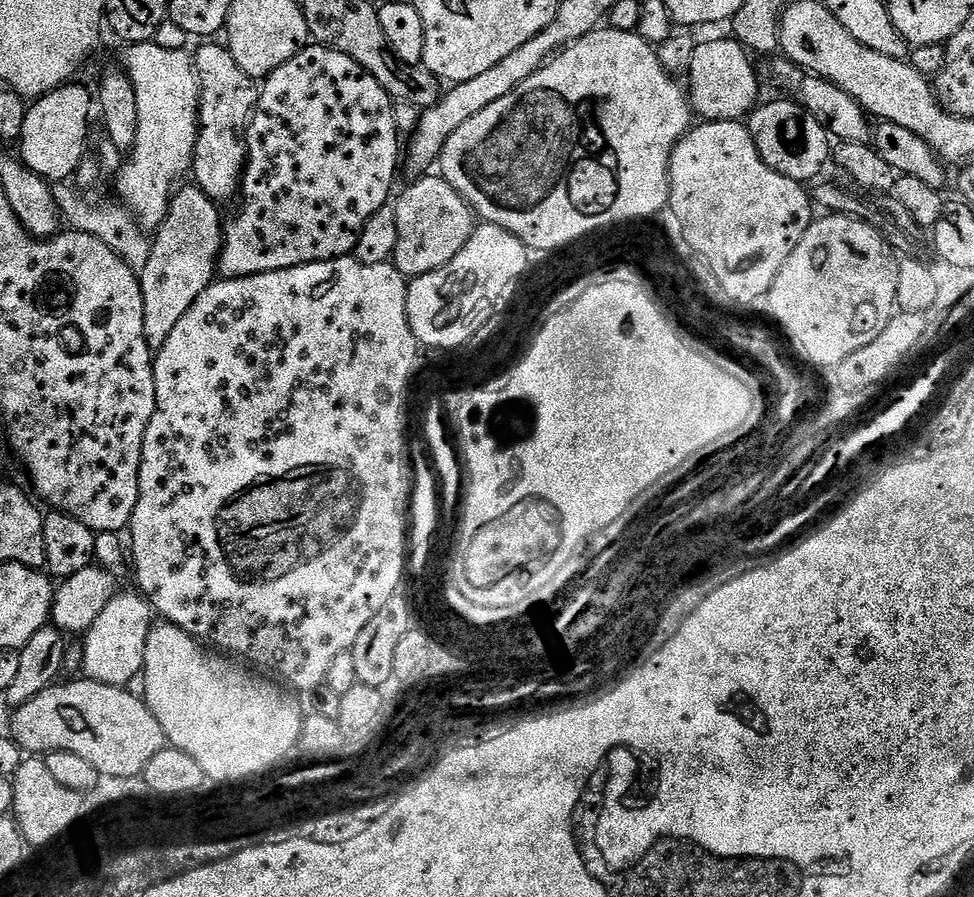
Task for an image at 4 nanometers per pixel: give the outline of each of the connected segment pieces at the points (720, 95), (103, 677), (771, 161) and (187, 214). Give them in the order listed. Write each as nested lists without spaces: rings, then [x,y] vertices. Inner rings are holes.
[[[734,38],[696,45],[688,73],[688,93],[689,103],[701,119],[708,122],[742,120],[755,109],[760,88],[749,58],[746,48]]]
[[[132,592],[125,596],[124,593],[117,594],[113,600],[106,602],[106,610],[102,610],[98,618],[94,618],[94,626],[83,637],[82,670],[87,679],[123,688],[131,685],[131,680],[143,673],[146,638],[154,623],[154,609],[143,595]]]
[[[784,99],[788,100],[761,103],[747,117],[748,133],[754,138],[754,146],[758,146],[758,154],[766,162],[766,166],[791,180],[815,181],[815,176],[830,164],[830,157],[834,152],[830,133],[822,127],[818,118],[811,116],[795,99]]]
[[[195,183],[177,187],[172,193],[172,199],[168,202],[168,212],[164,216],[159,228],[155,229],[152,249],[150,250],[150,262],[138,273],[140,289],[144,299],[144,337],[153,350],[160,349],[170,338],[174,326],[182,322],[182,314],[194,306],[201,294],[203,294],[217,279],[218,261],[220,259],[220,247],[224,244],[224,230],[217,201],[212,200],[205,192],[196,187]]]

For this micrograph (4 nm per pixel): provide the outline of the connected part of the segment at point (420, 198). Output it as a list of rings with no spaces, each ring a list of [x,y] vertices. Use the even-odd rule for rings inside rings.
[[[424,174],[413,179],[416,181],[394,200],[398,218],[398,246],[392,260],[405,278],[430,274],[449,264],[454,254],[458,254],[458,250],[470,242],[473,230],[478,227],[477,217],[462,194],[458,194],[458,190],[454,190],[454,186],[450,186],[443,175],[432,175]]]

